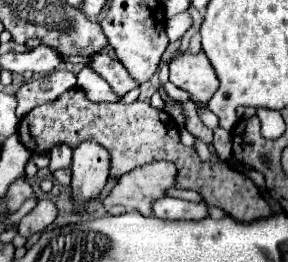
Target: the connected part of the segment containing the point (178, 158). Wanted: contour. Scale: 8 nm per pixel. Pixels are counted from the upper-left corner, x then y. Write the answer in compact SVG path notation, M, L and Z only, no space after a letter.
M72 88L50 106L40 106L28 112L18 124L18 136L20 142L36 154L46 154L56 144L68 144L74 150L80 142L94 140L110 152L110 178L120 178L122 174L156 160L168 160L178 166L178 188L200 192L206 204L222 208L228 216L240 222L252 222L272 214L268 202L260 196L256 184L246 174L230 168L228 164L222 168L222 164L202 162L194 150L180 142L176 122L164 110L156 110L142 100L132 104L90 102L82 88Z

